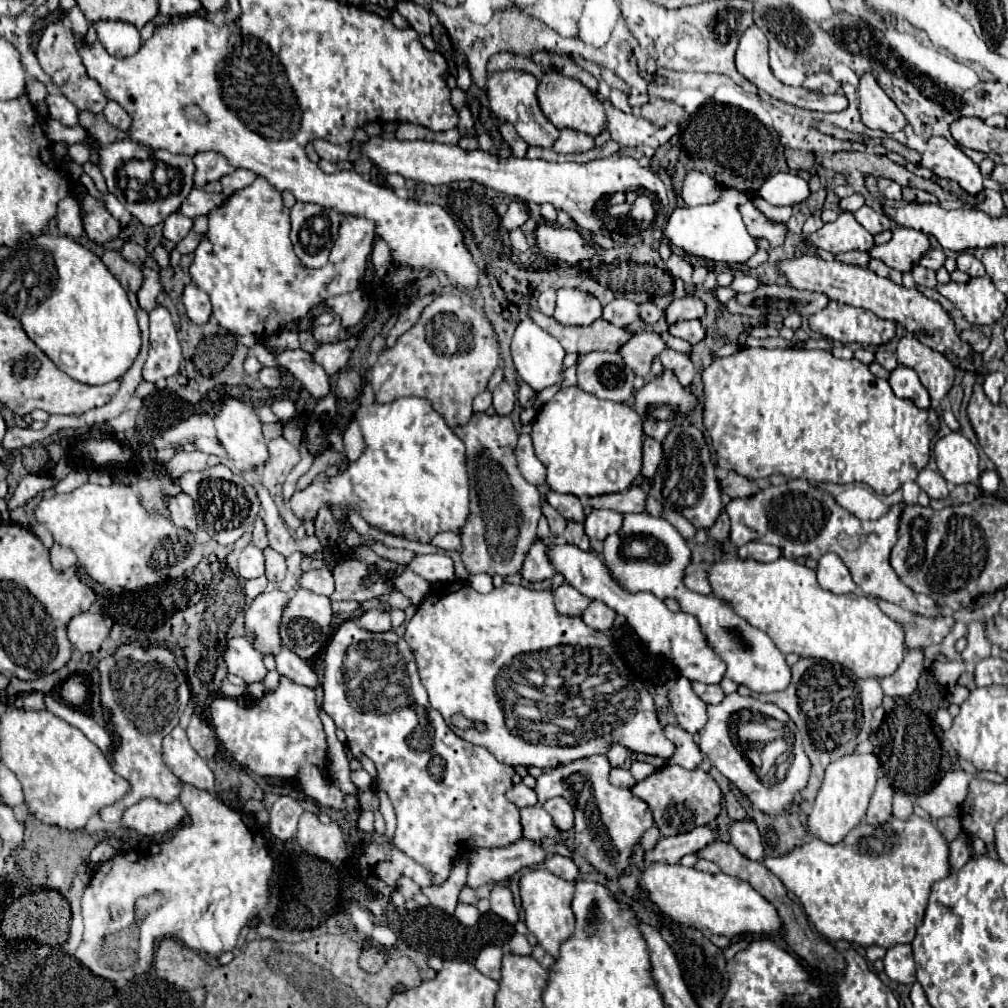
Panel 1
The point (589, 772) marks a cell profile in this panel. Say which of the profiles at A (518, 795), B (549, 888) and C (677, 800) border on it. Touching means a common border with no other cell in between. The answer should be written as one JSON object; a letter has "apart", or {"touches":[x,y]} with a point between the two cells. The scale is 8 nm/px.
{"A":{"touches":[536,795]},"B":"apart","C":{"touches":[646,804]}}

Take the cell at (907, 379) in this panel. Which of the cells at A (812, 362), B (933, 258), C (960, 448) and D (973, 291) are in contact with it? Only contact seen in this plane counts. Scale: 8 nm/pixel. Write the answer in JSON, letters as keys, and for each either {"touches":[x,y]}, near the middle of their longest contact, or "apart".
{"A":{"touches":[906,398]},"B":"apart","C":"apart","D":"apart"}

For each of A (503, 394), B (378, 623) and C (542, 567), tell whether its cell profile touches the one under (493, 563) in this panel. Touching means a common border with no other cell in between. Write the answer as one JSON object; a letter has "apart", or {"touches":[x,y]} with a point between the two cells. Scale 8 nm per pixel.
{"A":{"touches":[503,415]},"B":"apart","C":{"touches":[526,554]}}

